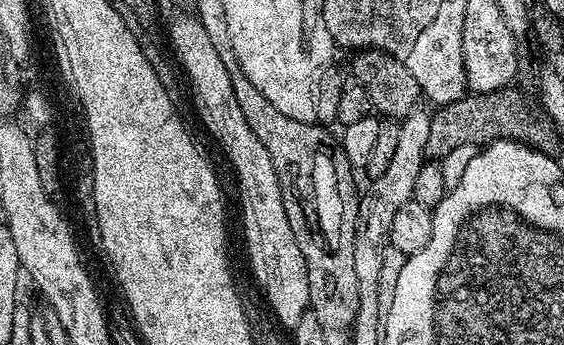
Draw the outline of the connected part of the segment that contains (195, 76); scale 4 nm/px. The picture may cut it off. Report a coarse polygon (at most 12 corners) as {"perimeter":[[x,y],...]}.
{"perimeter":[[195,17],[173,20],[201,124],[240,185],[255,285],[273,319],[310,310],[274,160]]}

